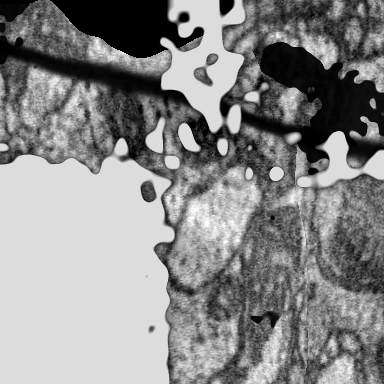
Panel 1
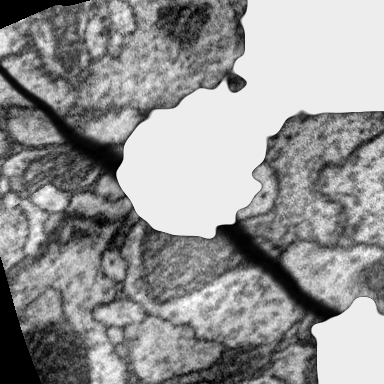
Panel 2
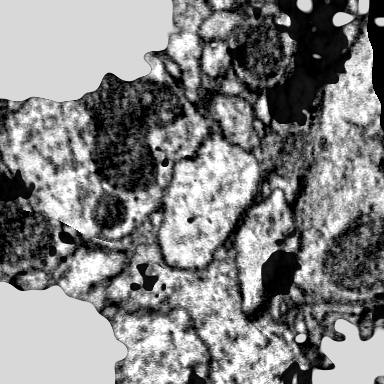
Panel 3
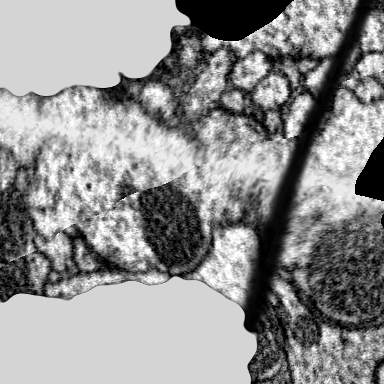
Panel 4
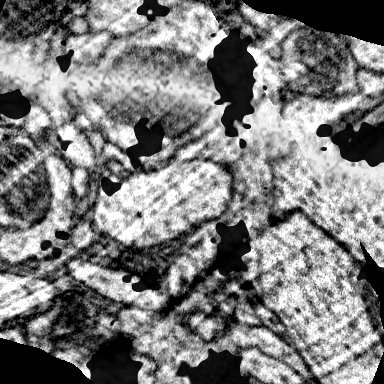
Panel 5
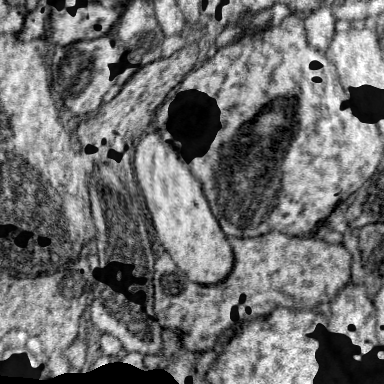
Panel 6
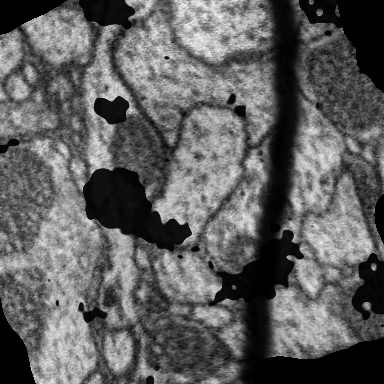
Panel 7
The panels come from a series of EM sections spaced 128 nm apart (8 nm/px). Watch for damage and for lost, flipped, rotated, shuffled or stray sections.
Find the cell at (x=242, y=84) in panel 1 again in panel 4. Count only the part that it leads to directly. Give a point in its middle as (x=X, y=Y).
(x=249, y=70)

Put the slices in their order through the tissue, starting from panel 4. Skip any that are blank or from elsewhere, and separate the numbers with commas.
4, 6, 1, 7, 3, 2, 5

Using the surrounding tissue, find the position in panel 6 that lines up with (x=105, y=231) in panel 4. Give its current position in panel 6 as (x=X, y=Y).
(x=316, y=194)

